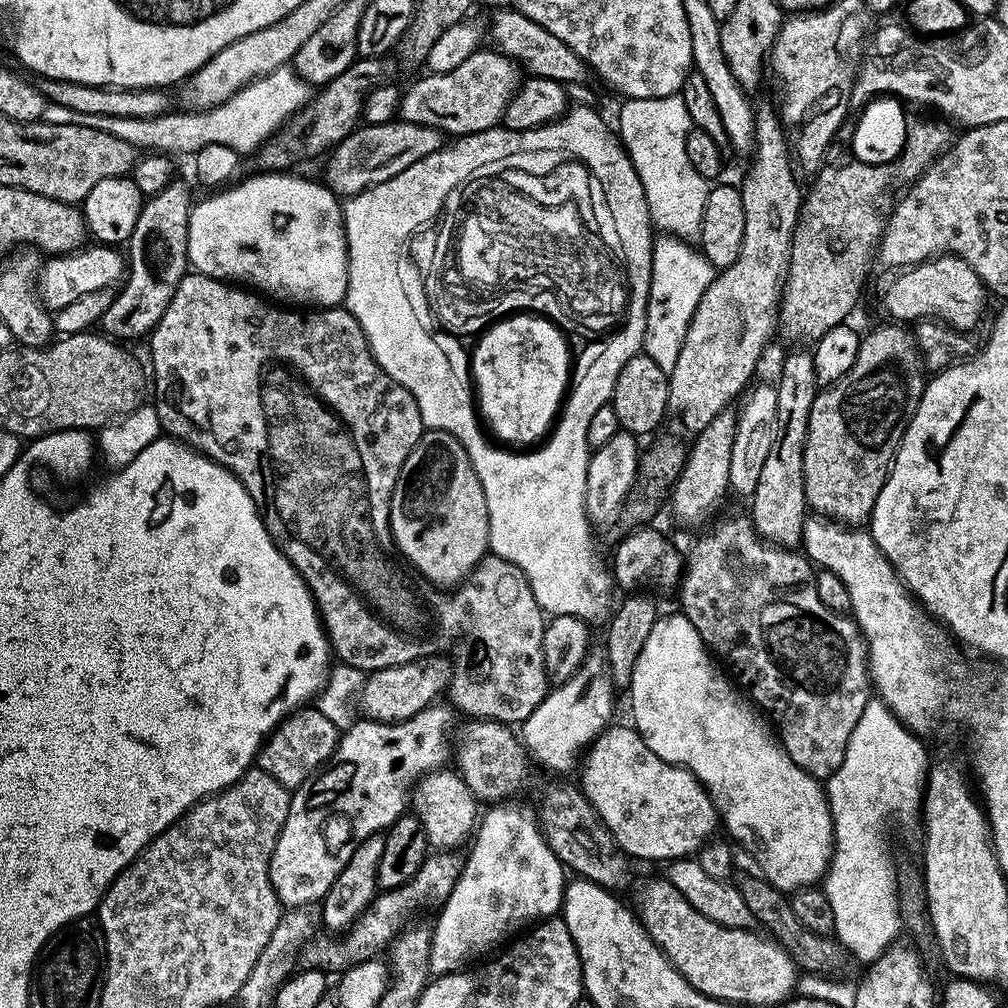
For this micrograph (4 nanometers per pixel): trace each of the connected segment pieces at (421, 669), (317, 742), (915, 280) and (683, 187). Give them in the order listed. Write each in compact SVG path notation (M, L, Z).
M426 656L398 667L381 668L371 673L363 686L365 715L380 723L400 723L431 707L433 700L449 687L453 672L449 662L440 656Z
M316 706L297 711L291 717L291 724L292 740L265 740L264 747L260 749L258 768L259 771L270 774L270 778L274 778L283 788L295 790L309 783L335 757L342 732Z
M937 256L934 260L925 260L923 264L901 271L897 276L900 277L890 281L884 292L884 308L900 322L919 322L931 318L947 324L957 332L968 334L983 318L984 307L990 299L990 293L981 282L980 275L957 256Z
M683 95L625 99L623 103L618 139L638 170L653 225L659 231L682 240L692 242L699 239L710 184L698 174L687 157L686 138L694 125Z

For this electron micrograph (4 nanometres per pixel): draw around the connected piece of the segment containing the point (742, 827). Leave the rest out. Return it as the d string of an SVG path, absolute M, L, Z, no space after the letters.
M683 614L675 615L659 615L655 623L652 624L650 635L646 638L646 644L642 648L640 659L637 660L633 677L629 680L628 690L630 690L630 700L632 702L633 725L646 744L650 746L650 750L654 750L654 754L658 754L658 758L662 758L667 764L678 764L681 768L686 768L689 772L695 774L697 780L707 788L708 795L712 797L712 805L716 807L717 813L722 817L723 827L725 824L728 827L729 834L756 859L757 866L761 868L759 871L762 876L773 887L779 888L785 894L791 894L801 888L823 881L831 865L834 851L832 814L828 811L828 798L825 789L821 787L815 776L808 776L785 754L778 743L777 737L772 733L771 727L767 725L757 707L743 694L743 691L731 680L729 675L725 674L724 676L719 668L715 666L715 659L709 652L701 635L694 630L692 624Z

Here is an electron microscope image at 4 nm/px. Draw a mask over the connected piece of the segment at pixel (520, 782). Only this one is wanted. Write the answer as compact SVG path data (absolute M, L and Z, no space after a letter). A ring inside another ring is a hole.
M476 718L464 732L460 740L460 753L456 756L455 767L460 777L470 786L470 790L476 795L477 801L485 805L496 806L501 802L512 798L515 792L524 788L528 780L528 764L530 756L526 751L521 737L516 736L507 724L500 724L497 720Z

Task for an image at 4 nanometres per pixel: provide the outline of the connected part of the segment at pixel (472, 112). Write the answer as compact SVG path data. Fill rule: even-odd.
M499 50L484 51L470 54L470 58L454 70L424 74L408 89L405 87L400 100L400 116L422 118L423 124L439 128L452 138L473 136L475 132L497 127L505 119L512 95L522 83L521 69L517 61Z

